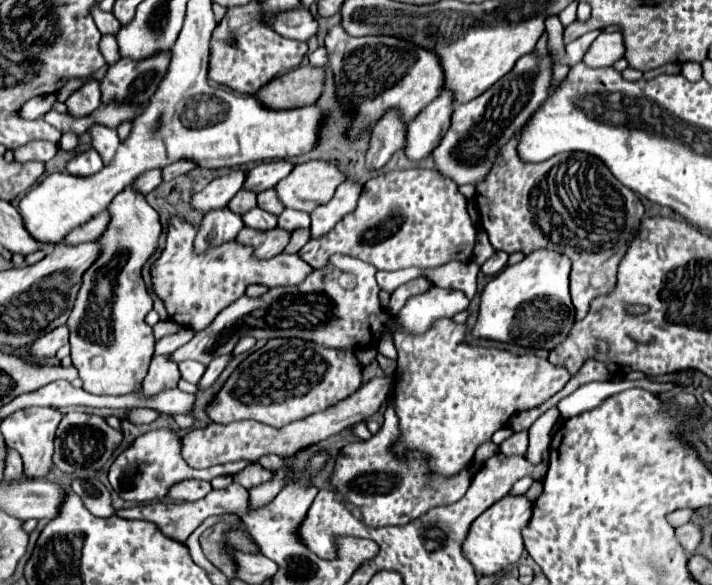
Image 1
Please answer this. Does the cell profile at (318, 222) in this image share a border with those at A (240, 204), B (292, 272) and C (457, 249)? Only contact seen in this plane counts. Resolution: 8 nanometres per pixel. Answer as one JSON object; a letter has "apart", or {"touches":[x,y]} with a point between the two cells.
{"A":"apart","B":"apart","C":{"touches":[341,218]}}

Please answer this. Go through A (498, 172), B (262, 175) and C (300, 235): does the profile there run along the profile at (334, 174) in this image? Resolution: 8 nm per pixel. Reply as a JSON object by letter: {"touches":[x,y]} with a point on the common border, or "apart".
{"A":"apart","B":{"touches":[284,177]},"C":"apart"}

